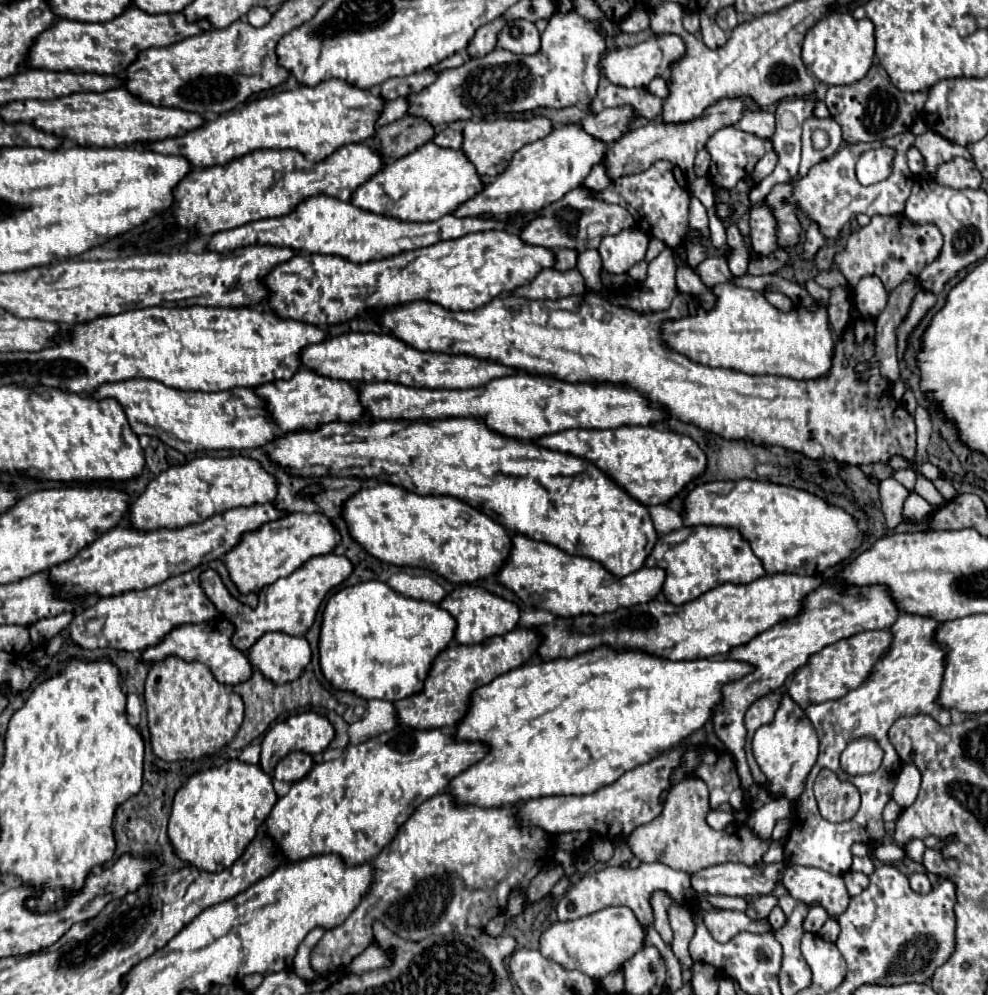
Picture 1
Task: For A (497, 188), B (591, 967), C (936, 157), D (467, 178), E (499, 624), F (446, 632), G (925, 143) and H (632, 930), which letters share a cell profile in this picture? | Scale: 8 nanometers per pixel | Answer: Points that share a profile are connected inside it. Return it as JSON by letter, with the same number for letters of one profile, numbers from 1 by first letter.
{"A":1,"B":2,"C":3,"D":4,"E":5,"F":6,"G":3,"H":2}

